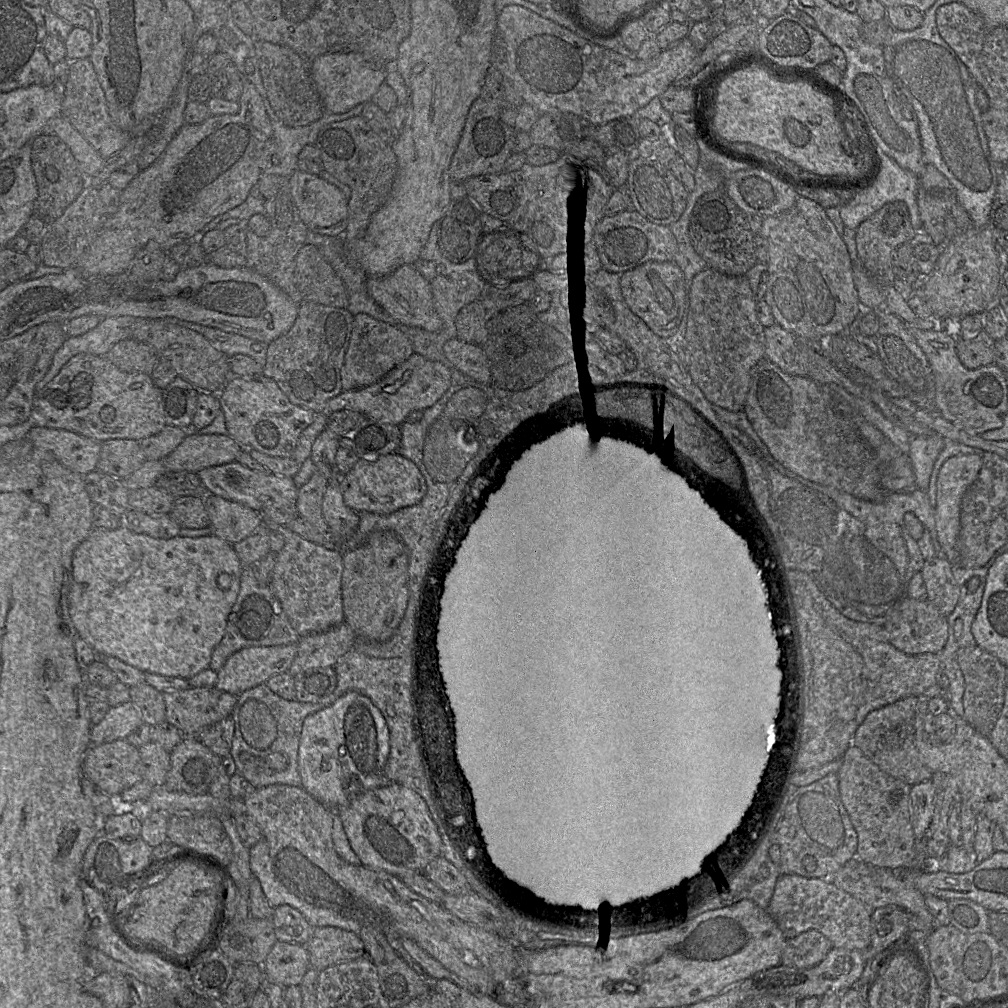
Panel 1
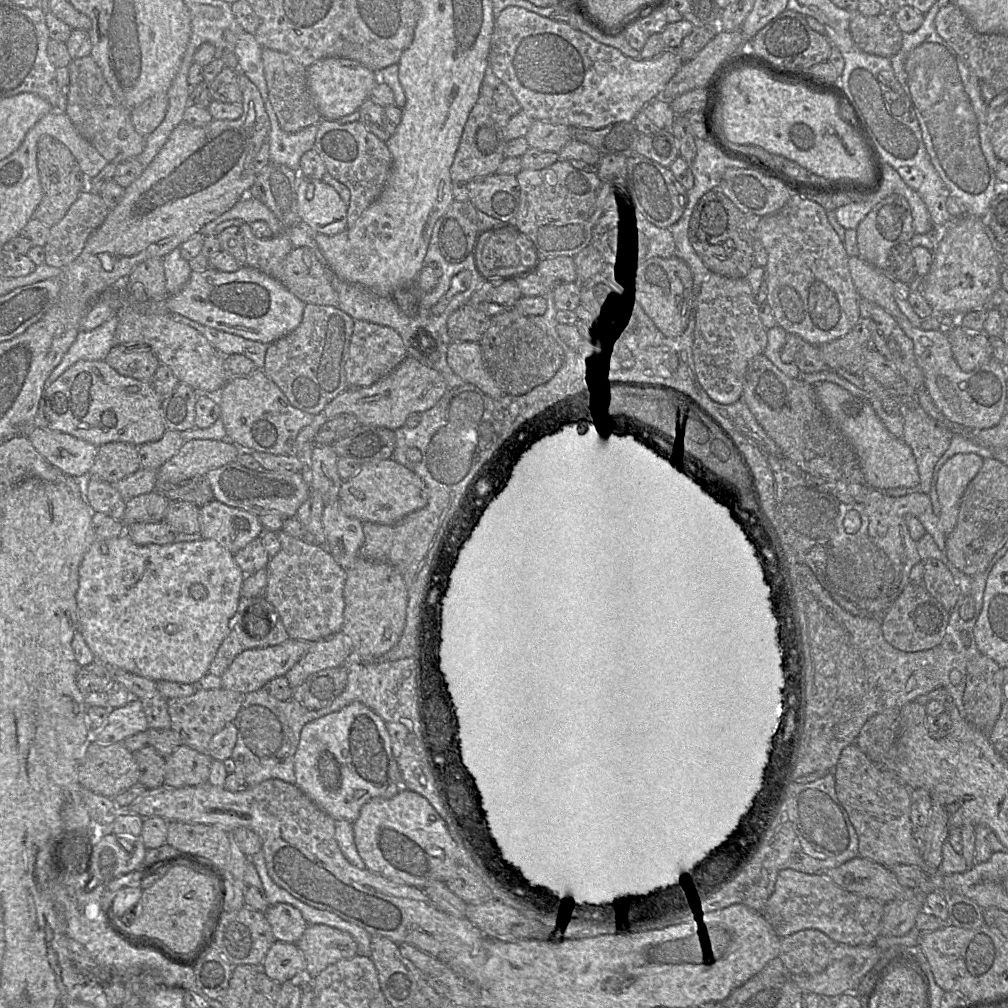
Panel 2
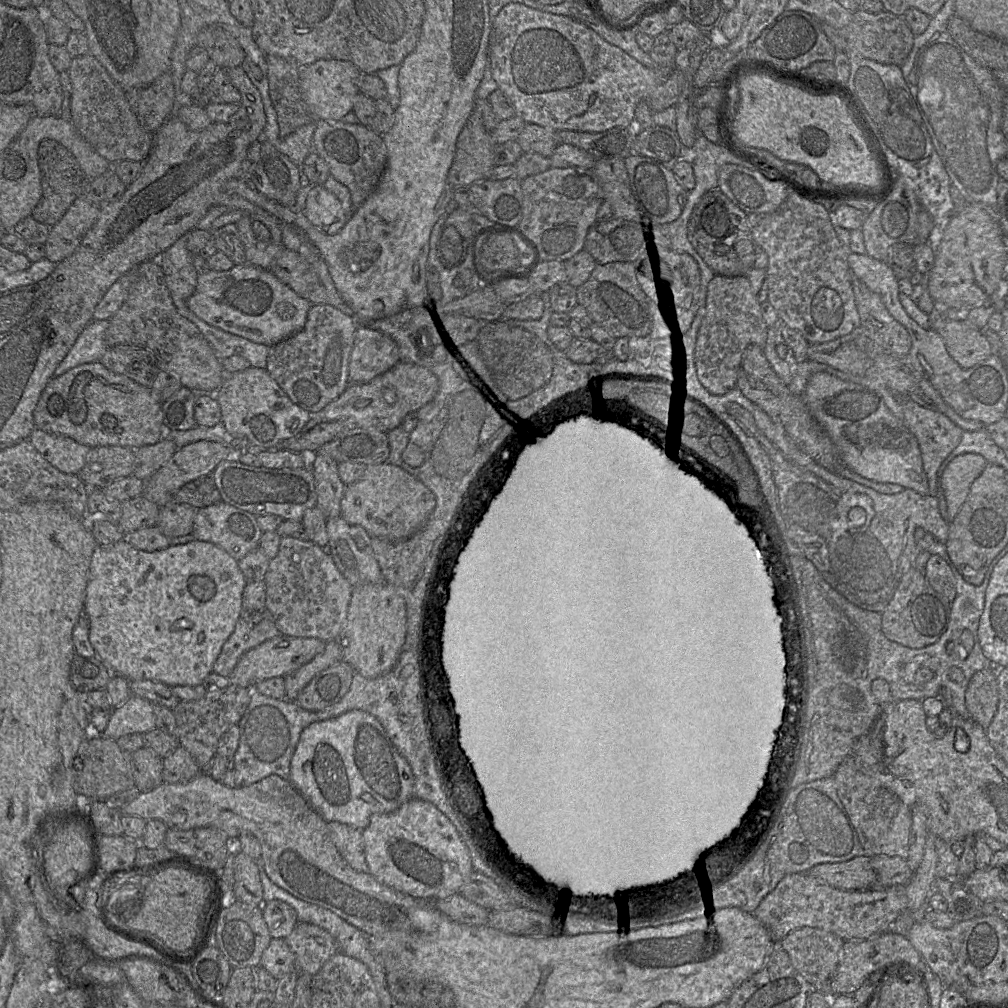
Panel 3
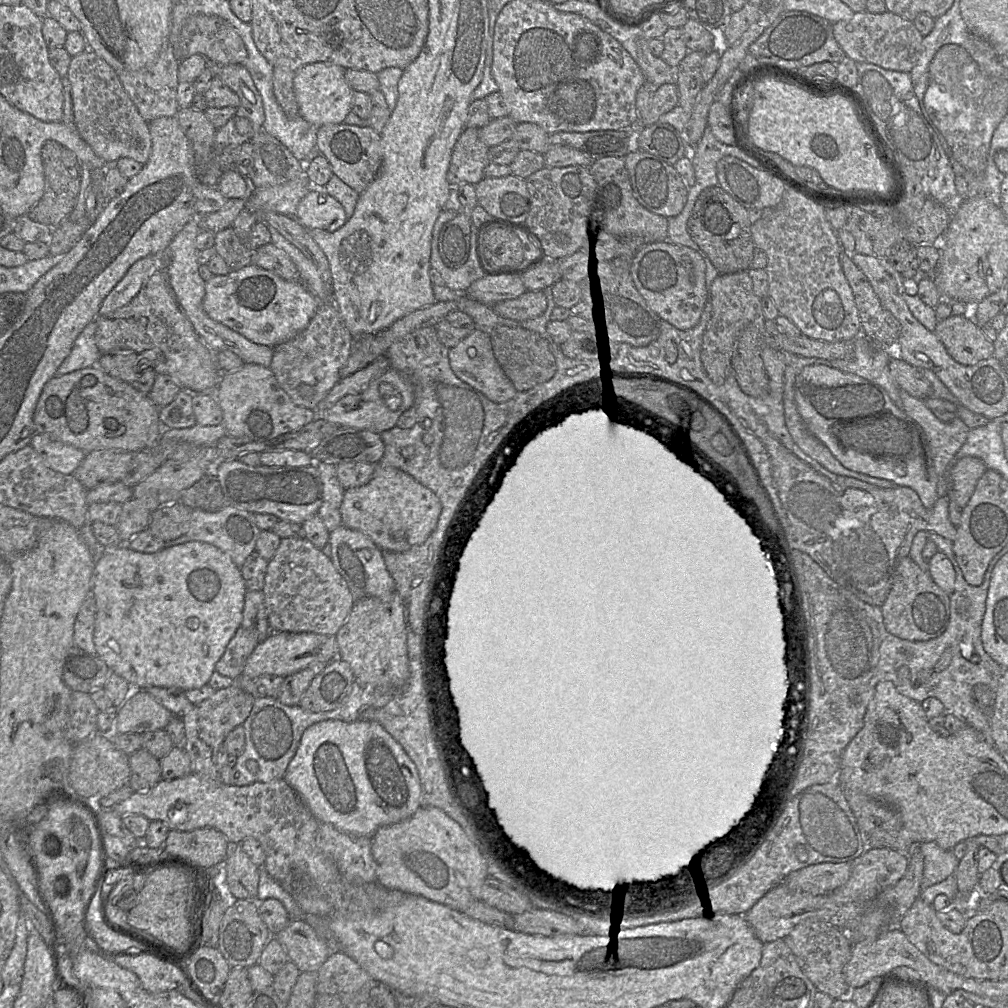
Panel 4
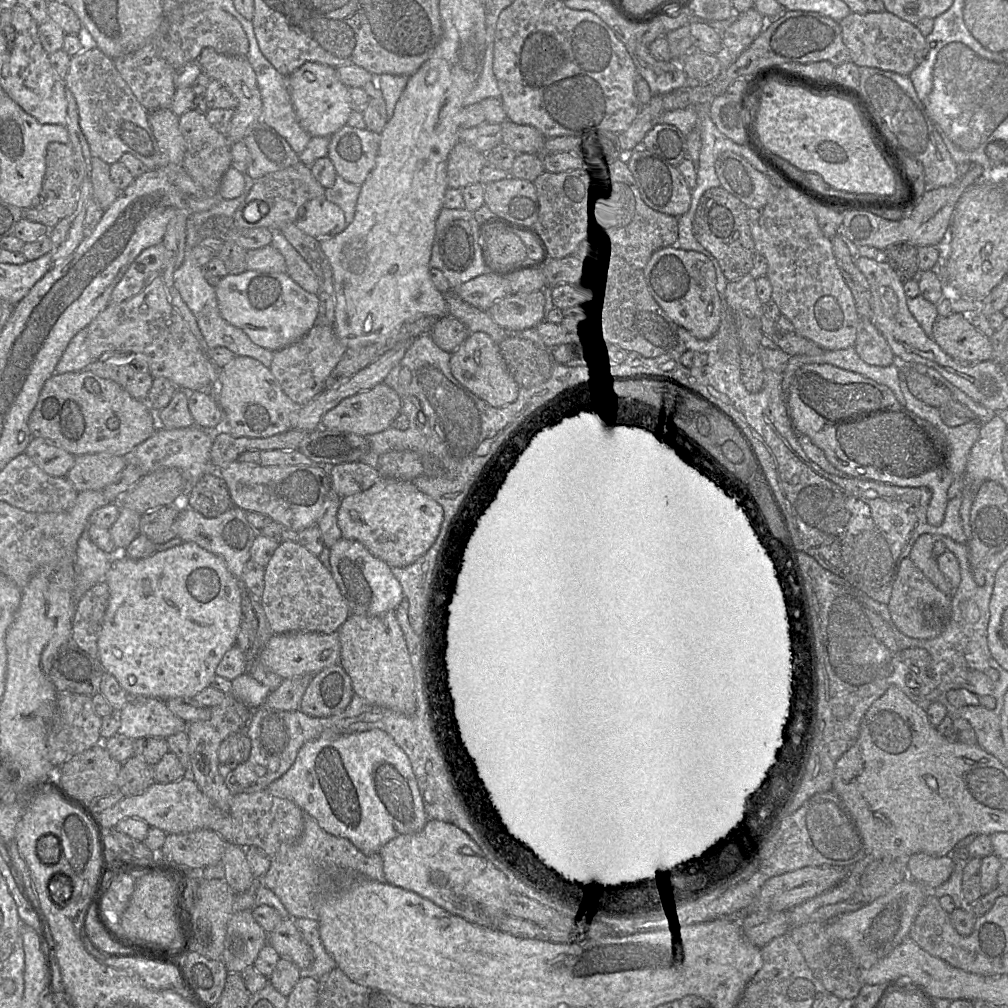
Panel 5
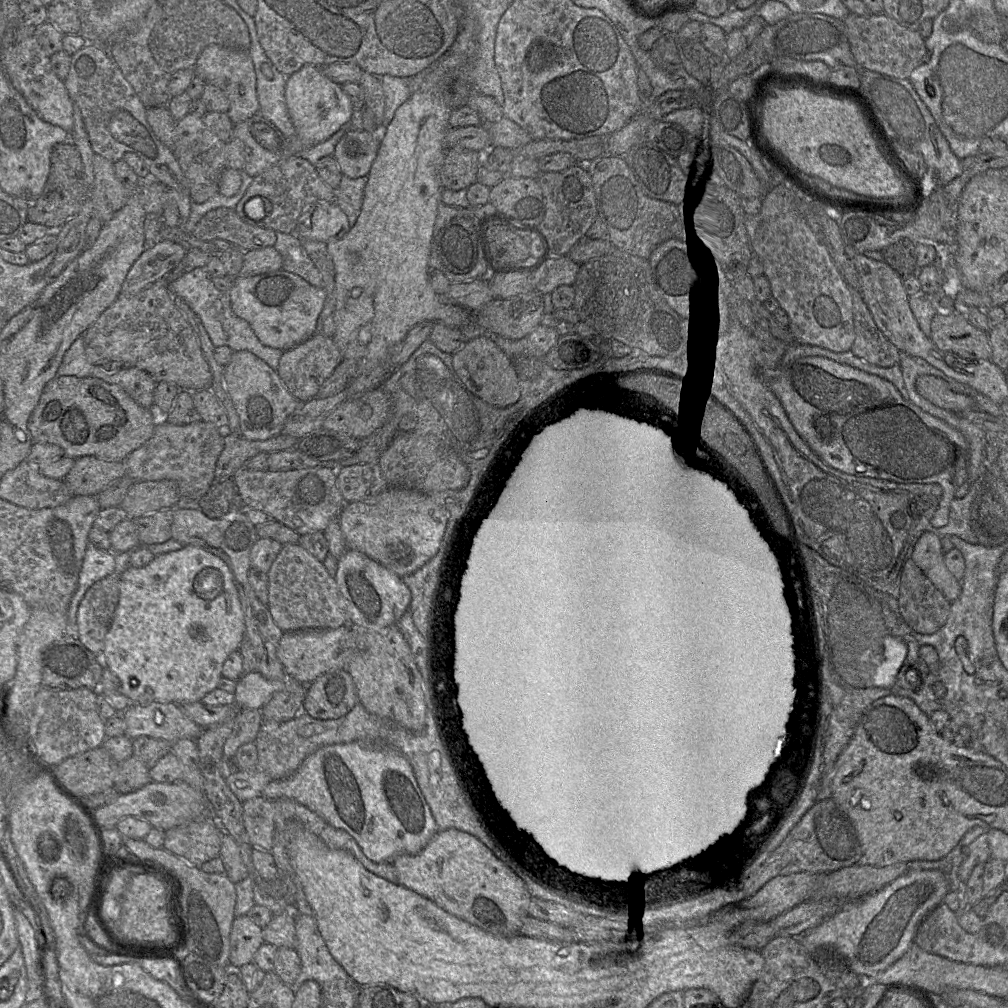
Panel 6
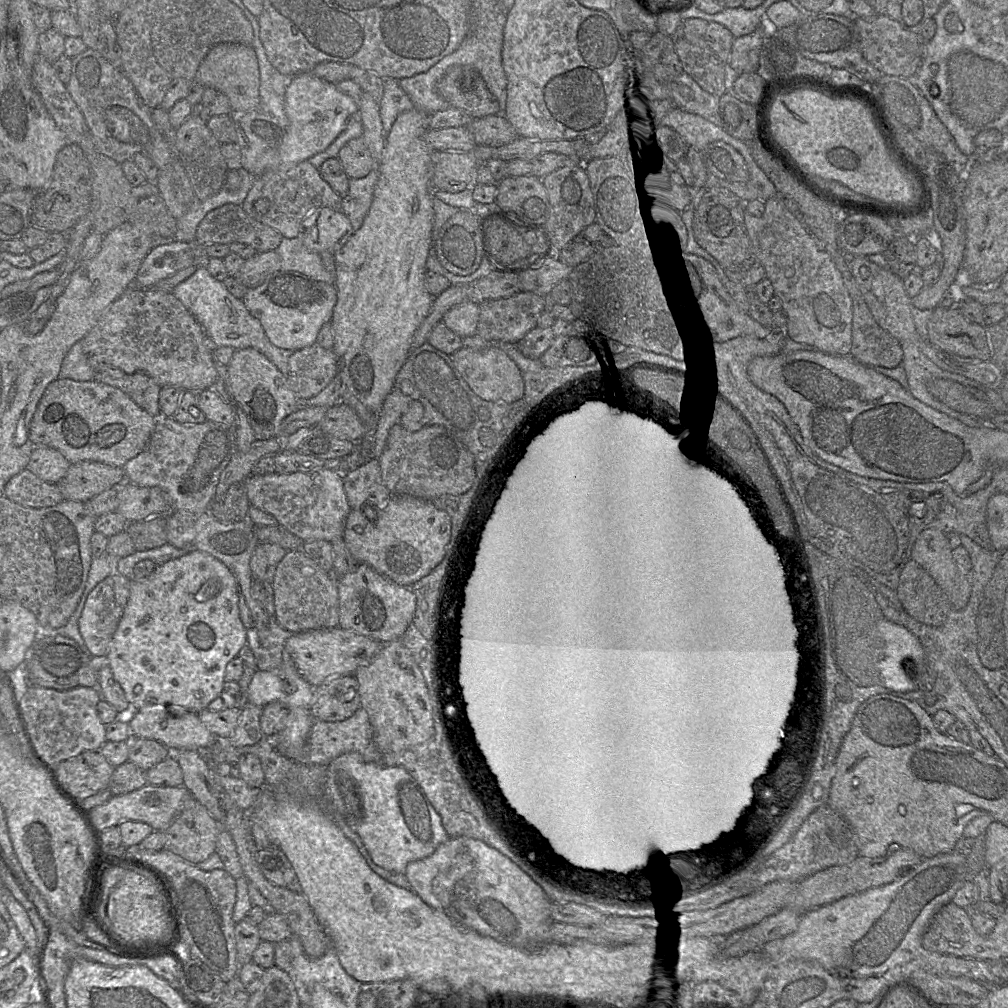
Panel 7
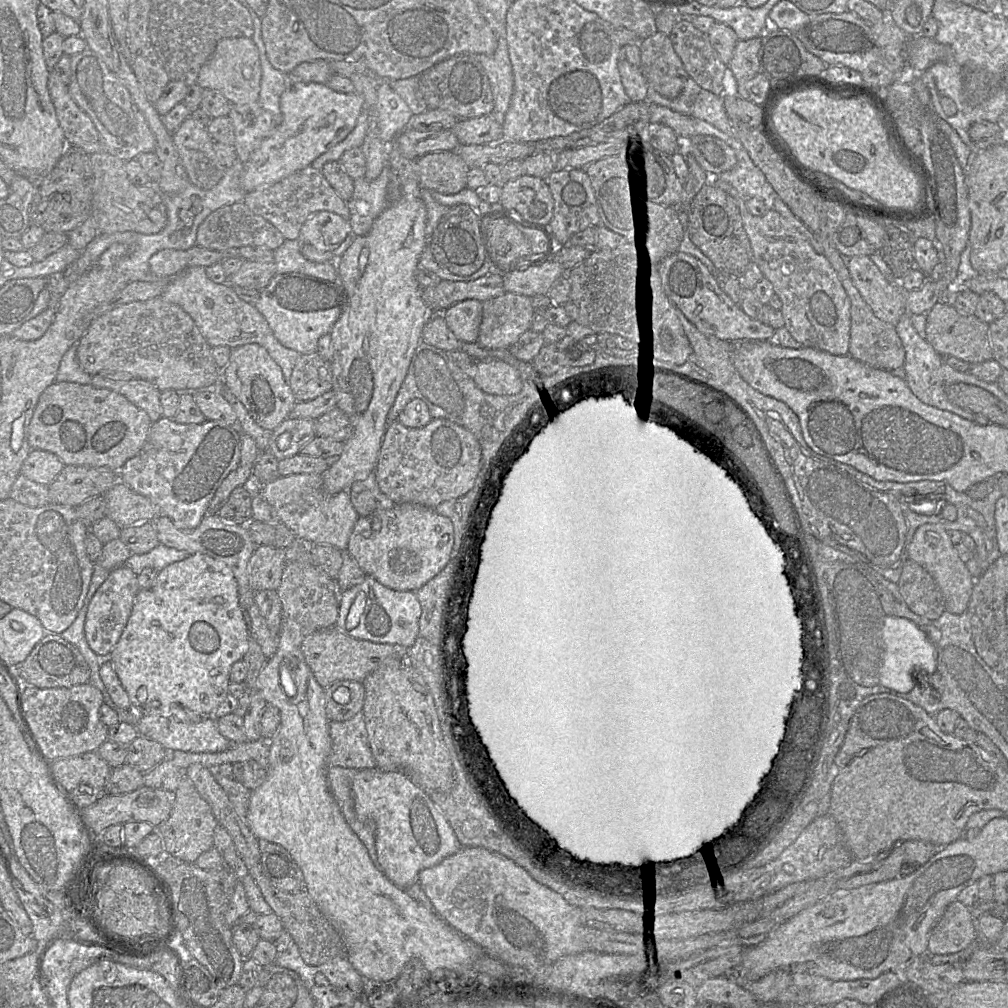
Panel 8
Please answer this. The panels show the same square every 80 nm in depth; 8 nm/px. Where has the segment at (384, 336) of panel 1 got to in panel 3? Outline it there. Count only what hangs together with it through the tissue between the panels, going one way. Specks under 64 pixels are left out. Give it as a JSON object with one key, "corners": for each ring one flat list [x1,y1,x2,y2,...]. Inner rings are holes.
{"corners":[[358,325,348,363,349,384,364,384,400,362,398,346,388,335]]}

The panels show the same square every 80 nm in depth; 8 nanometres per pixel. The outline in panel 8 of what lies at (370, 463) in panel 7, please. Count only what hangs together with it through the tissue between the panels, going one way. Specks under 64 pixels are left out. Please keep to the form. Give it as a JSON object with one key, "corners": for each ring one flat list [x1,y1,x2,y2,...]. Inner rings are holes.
{"corners":[[375,472,364,480,354,482,349,487,348,494,358,516,367,517,377,510,388,510,395,506,380,490]]}

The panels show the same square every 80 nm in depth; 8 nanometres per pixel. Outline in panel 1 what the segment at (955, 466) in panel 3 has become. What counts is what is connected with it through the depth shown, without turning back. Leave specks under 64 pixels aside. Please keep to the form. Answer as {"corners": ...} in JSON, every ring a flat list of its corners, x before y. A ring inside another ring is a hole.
{"corners":[[975,453,958,454,947,458,936,478,936,506,934,508,937,539,942,556,958,565,958,537,961,500,969,485,976,478,982,464,982,456]]}

